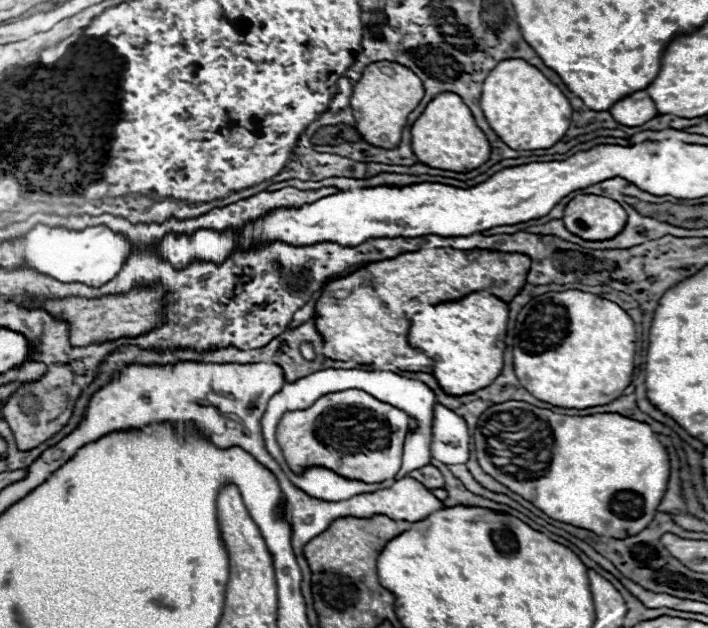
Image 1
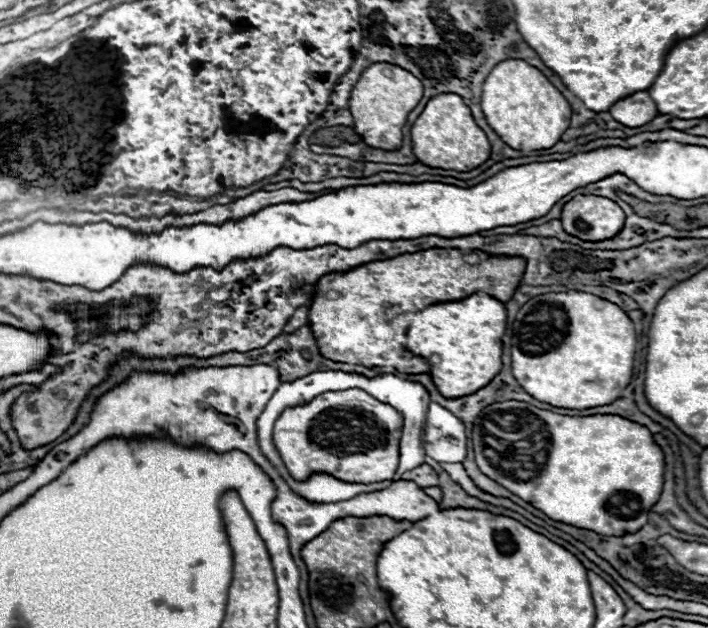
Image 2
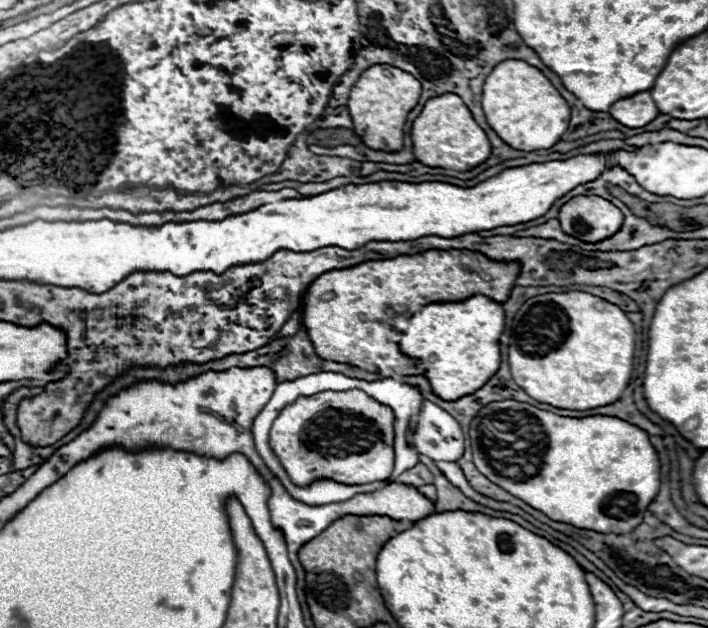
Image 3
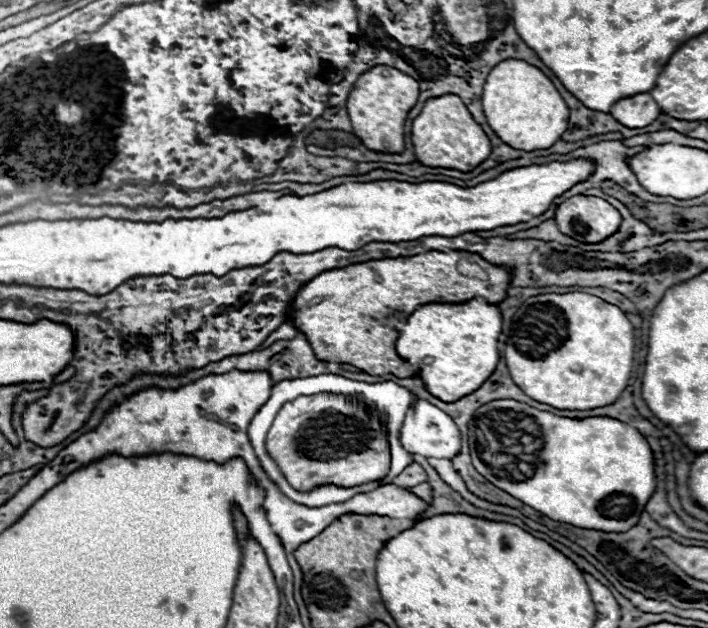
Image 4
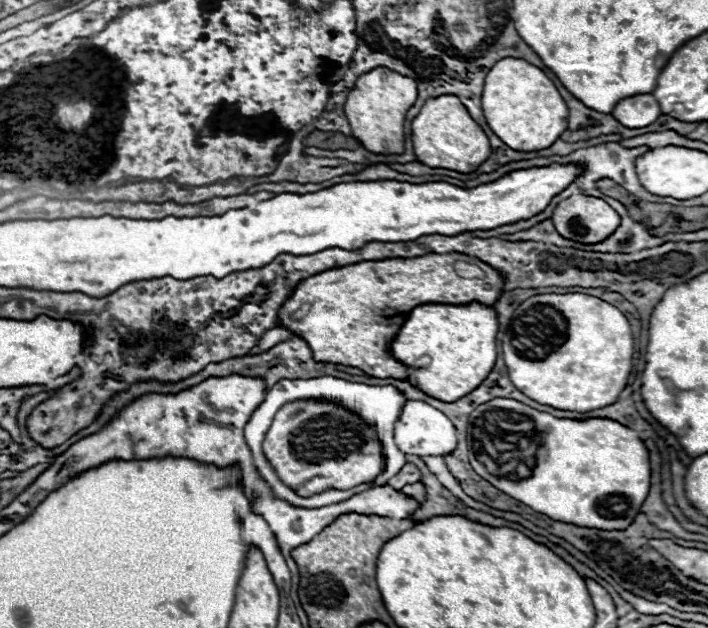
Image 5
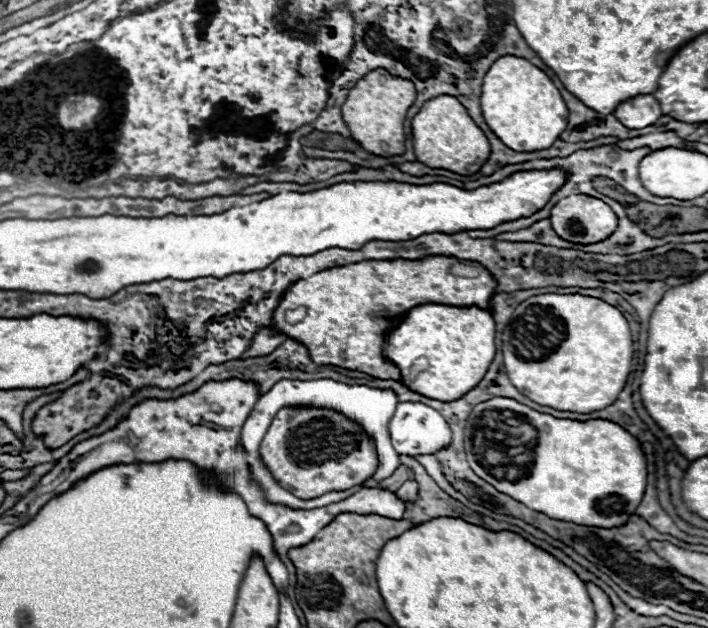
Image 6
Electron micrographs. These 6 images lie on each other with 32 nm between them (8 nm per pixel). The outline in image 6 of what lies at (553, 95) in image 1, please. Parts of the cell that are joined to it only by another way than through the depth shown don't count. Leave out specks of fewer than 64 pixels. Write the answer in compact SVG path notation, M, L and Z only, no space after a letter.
M502 56L492 64L482 84L482 116L490 130L516 152L550 148L568 124L568 108L554 82L534 64L516 56Z

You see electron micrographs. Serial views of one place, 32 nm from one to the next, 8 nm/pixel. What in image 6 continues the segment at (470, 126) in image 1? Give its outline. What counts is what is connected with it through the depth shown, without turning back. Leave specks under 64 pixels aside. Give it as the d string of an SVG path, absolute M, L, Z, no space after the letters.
M452 96L432 98L420 108L420 112L412 118L412 142L418 162L430 168L442 168L462 176L478 172L490 156L488 138L470 118L468 110L458 102L458 98Z

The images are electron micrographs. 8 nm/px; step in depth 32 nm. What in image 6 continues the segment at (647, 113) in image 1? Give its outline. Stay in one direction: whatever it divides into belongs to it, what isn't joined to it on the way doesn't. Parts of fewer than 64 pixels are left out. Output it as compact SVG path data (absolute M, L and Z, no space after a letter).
M650 94L644 98L630 98L628 102L622 102L616 108L614 116L630 130L638 130L654 124L662 116L662 110L656 98Z

